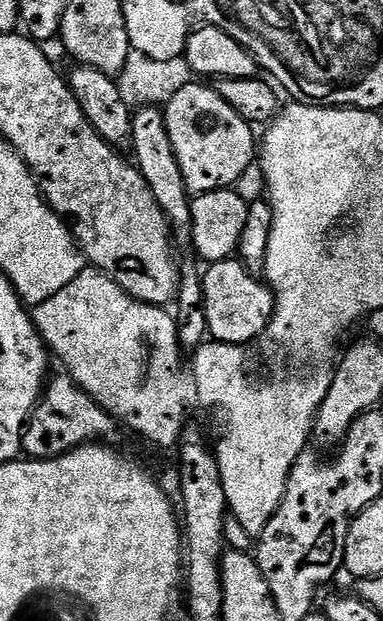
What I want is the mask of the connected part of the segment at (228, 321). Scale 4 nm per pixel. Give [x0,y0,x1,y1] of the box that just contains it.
[202,258,274,345]

